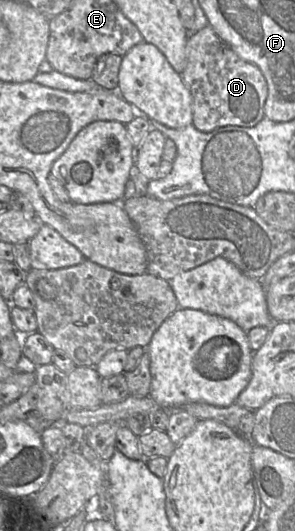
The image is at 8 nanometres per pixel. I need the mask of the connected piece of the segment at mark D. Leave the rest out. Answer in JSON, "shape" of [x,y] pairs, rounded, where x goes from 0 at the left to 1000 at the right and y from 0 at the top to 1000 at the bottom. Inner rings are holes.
{"shape":[[[712,47],[641,66],[631,111],[614,145],[651,183],[651,234],[668,245],[705,250],[773,235],[858,239],[898,220],[908,164],[888,136],[810,109]]]}

